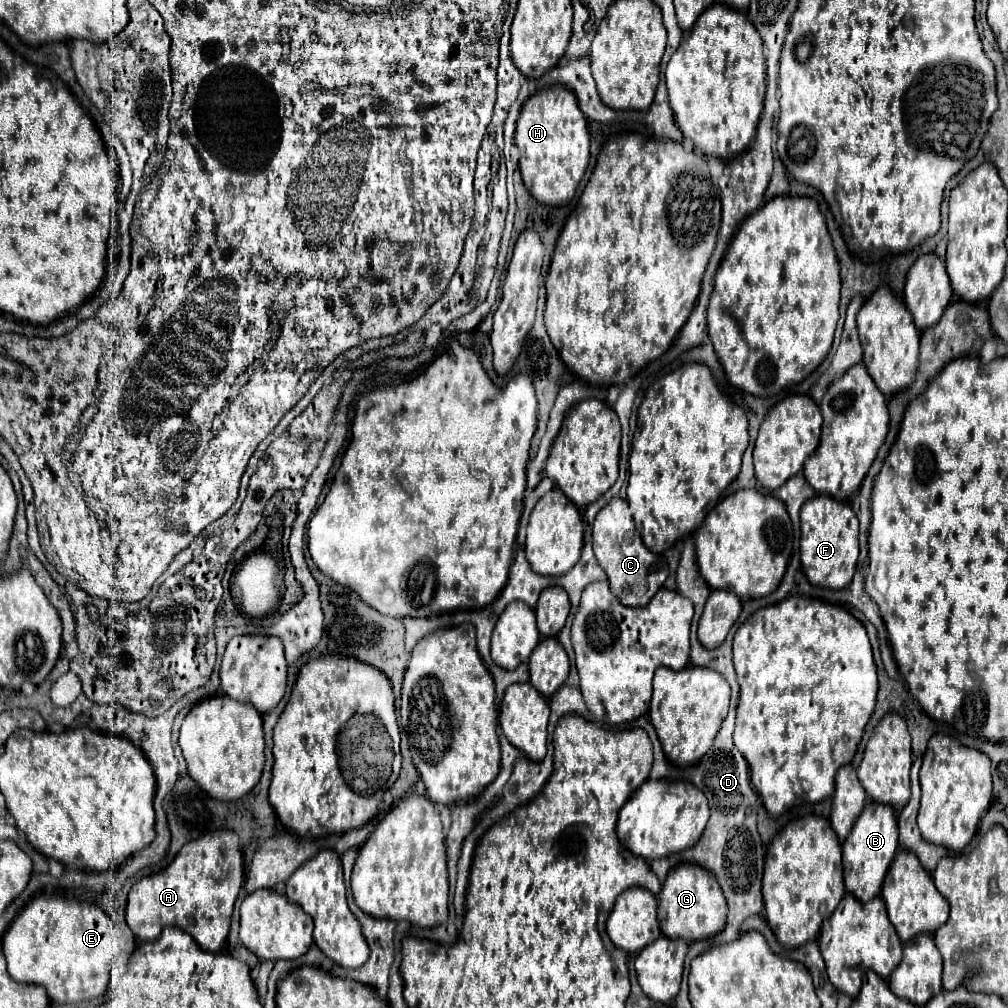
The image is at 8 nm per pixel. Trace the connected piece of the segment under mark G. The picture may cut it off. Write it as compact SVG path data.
M684 862L668 872L668 878L664 880L658 894L658 920L662 932L668 938L682 938L686 942L710 938L722 932L726 914L728 904L724 900L724 894L720 892L720 884L716 884L716 876L712 876L706 868Z

